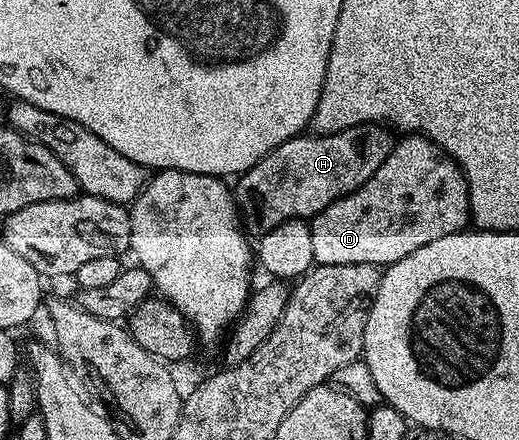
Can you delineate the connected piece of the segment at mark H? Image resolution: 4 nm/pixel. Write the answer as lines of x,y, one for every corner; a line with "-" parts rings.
364,123
360,127
351,127
333,135
304,133
295,139
288,139
274,148
266,157
262,157
248,171
243,172
234,183
234,202
243,226
249,232
263,233
282,225
282,221
291,219
311,220
322,209
326,209
334,201
354,193
386,161
394,146
393,132
379,123

